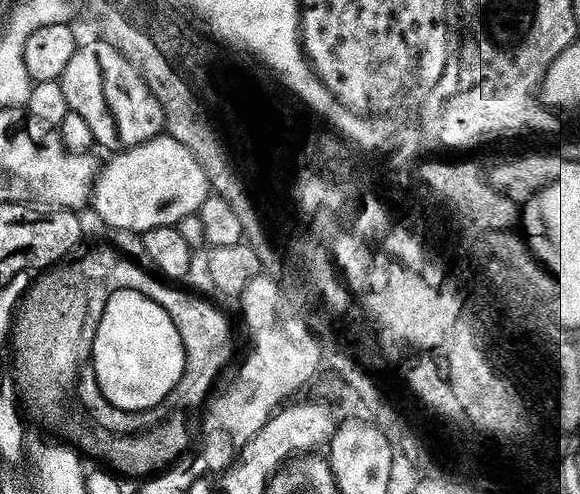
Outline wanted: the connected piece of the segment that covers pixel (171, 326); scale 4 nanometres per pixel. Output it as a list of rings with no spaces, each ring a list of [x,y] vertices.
[[[132,285],[109,293],[91,338],[89,364],[100,391],[122,410],[141,410],[160,402],[178,381],[184,365],[183,341],[176,320],[160,300],[150,299],[139,289]]]

